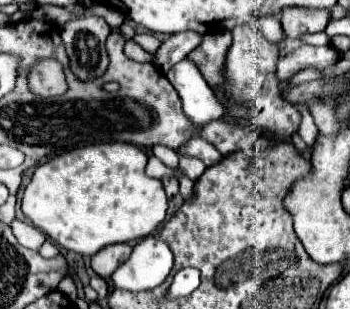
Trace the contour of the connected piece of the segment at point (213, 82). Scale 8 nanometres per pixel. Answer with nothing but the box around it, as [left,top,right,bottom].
[190,32,230,86]

